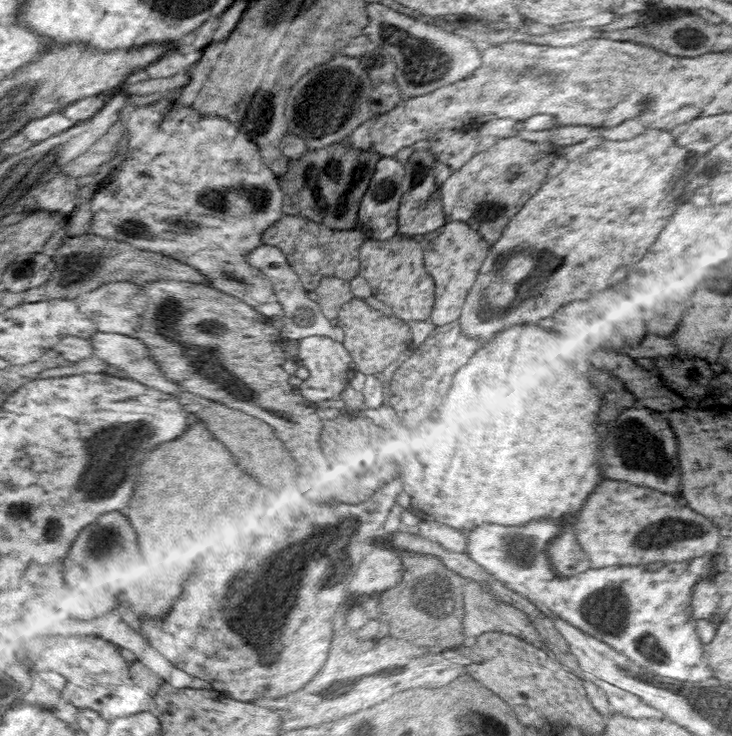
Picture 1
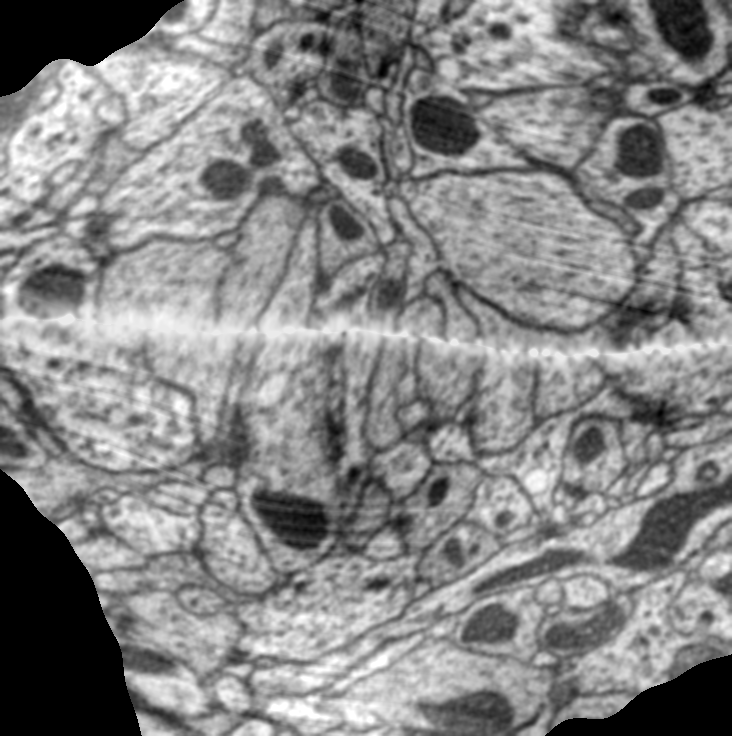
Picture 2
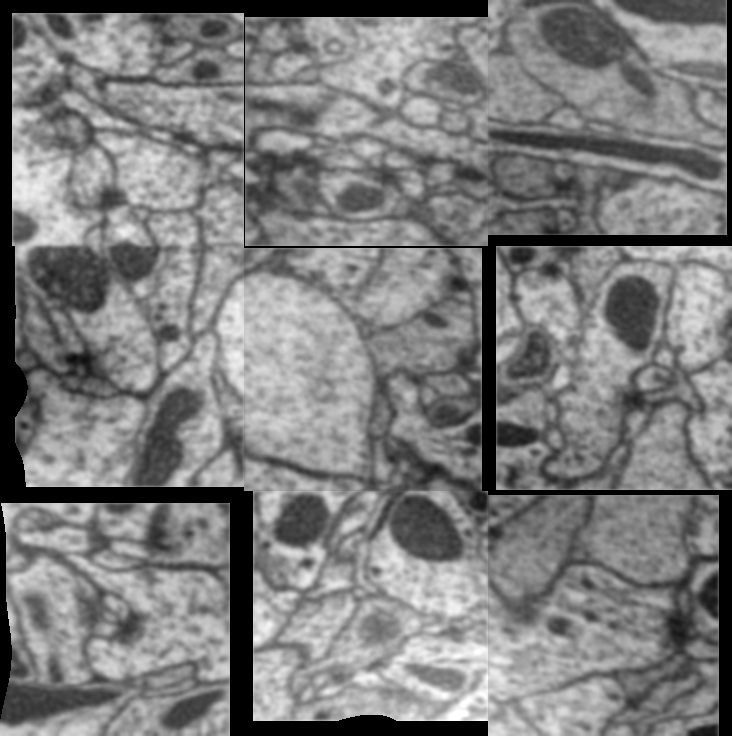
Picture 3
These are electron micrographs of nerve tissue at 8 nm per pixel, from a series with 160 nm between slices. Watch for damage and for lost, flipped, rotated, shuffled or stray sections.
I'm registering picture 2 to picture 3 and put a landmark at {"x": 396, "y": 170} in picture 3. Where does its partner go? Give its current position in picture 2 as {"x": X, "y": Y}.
{"x": 573, "y": 513}

